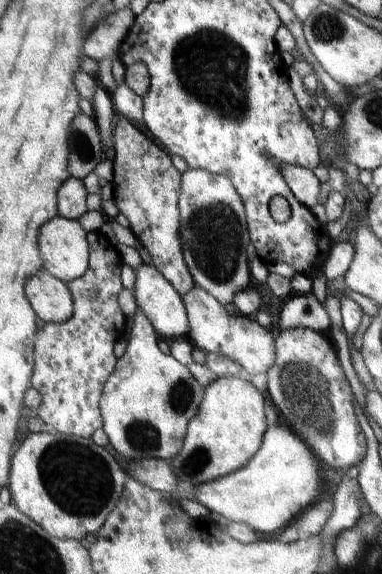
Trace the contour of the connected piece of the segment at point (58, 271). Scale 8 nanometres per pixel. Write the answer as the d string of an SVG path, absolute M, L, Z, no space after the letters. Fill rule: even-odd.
M60 215L39 227L37 244L43 259L44 269L57 280L68 283L76 278L81 278L89 266L89 243L87 231L78 220L69 220Z

